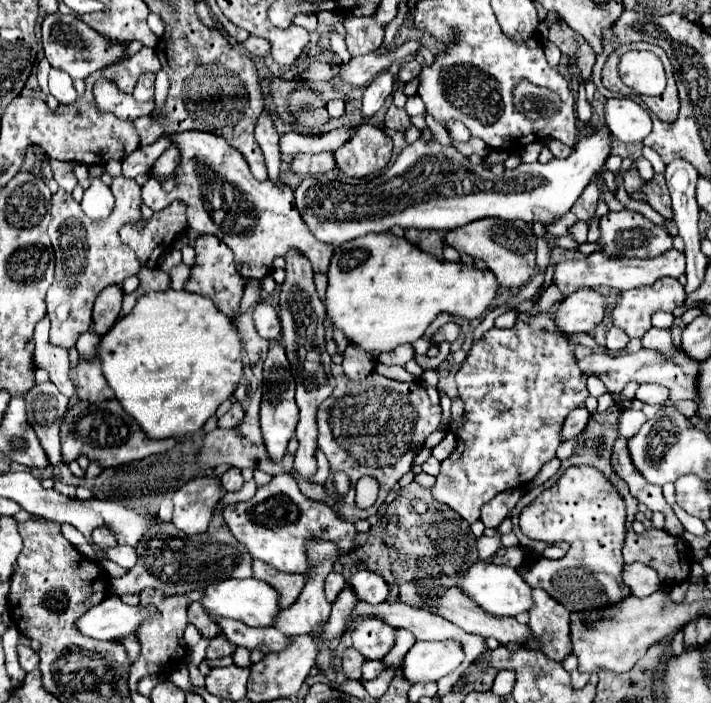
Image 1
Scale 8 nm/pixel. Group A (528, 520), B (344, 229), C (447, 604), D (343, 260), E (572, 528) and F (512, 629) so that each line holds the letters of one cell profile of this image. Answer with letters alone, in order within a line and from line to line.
A E
B
C F
D

